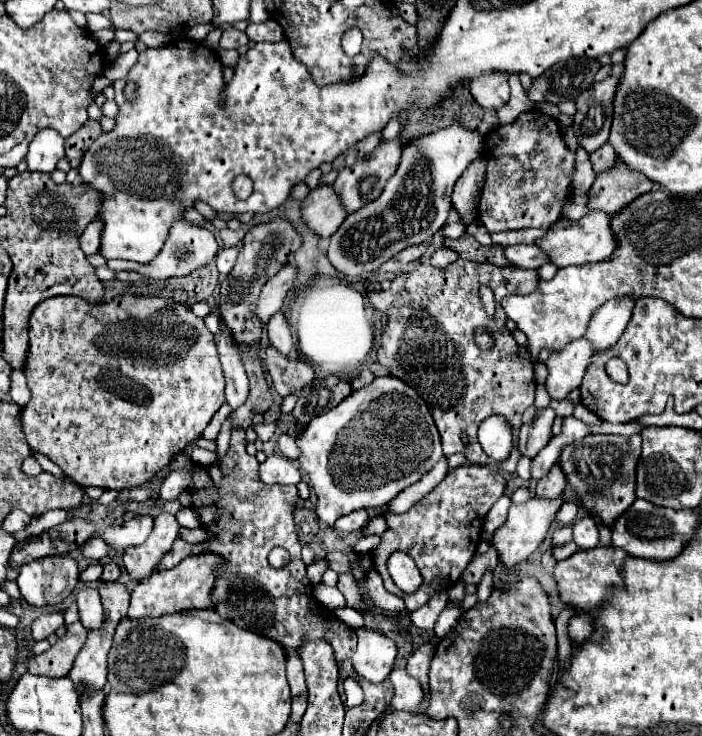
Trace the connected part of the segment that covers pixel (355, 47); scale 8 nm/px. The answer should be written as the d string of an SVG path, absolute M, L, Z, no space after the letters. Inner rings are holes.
M349 29L343 35L343 49L347 55L357 55L361 49L361 31L359 29Z

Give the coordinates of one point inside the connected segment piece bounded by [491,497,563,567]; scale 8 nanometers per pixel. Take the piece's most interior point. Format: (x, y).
(527, 524)

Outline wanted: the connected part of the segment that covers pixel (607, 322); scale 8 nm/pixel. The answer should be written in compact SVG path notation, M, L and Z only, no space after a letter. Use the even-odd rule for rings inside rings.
M621 297L607 301L597 309L597 313L593 313L589 319L589 329L585 331L585 339L589 339L595 353L603 353L615 345L625 329L625 323L629 323L633 305L635 299Z

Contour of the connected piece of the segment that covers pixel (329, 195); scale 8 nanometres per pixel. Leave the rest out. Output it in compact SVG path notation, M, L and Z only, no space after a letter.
M321 183L317 189L309 193L309 197L301 203L301 219L303 223L319 237L331 237L339 225L345 221L347 213L339 205L339 197L331 185Z

